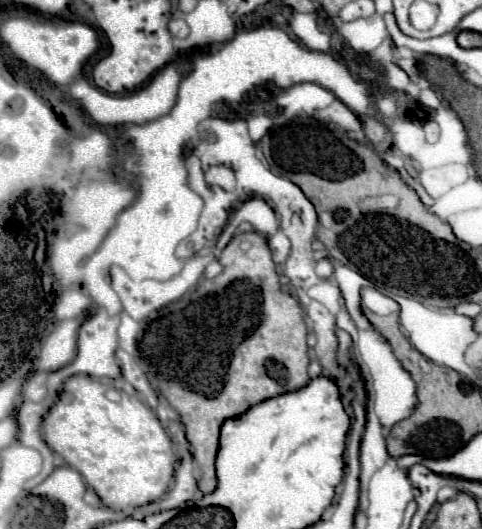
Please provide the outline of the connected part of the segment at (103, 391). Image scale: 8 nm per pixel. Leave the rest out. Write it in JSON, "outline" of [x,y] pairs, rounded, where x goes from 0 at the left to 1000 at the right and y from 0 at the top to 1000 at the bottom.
{"outline":[[[151,709],[135,720],[118,762],[89,788],[89,826],[102,849],[160,887],[205,947],[234,966],[334,943],[363,894],[367,860],[326,784],[288,750],[230,739],[189,713]]]}

